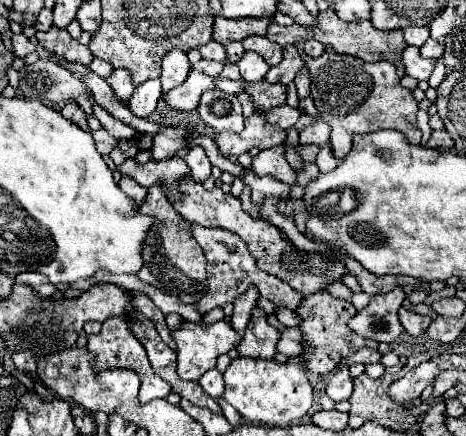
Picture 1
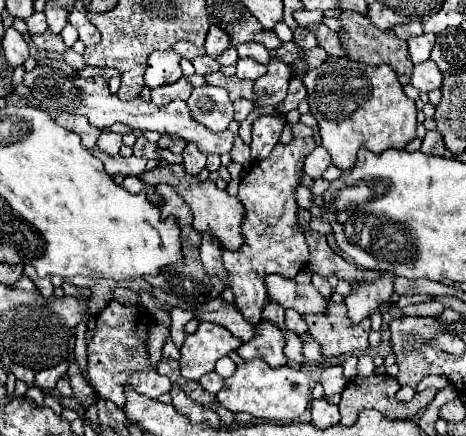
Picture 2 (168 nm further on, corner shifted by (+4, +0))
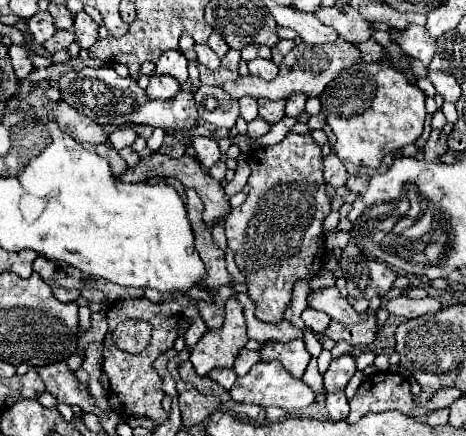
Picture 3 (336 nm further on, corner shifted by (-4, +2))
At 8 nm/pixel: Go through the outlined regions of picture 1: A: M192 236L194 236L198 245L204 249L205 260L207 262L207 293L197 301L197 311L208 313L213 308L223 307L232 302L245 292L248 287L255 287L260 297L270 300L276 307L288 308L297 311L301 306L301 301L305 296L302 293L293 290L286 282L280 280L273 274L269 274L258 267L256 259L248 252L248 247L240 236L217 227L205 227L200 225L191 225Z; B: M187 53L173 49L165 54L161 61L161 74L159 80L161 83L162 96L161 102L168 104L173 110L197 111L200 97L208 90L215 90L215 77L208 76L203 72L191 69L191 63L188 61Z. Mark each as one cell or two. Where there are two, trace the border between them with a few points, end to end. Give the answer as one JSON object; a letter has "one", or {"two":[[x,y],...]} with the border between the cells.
{"A":"one","B":{"two":[[190,68],[183,82],[163,93]]}}

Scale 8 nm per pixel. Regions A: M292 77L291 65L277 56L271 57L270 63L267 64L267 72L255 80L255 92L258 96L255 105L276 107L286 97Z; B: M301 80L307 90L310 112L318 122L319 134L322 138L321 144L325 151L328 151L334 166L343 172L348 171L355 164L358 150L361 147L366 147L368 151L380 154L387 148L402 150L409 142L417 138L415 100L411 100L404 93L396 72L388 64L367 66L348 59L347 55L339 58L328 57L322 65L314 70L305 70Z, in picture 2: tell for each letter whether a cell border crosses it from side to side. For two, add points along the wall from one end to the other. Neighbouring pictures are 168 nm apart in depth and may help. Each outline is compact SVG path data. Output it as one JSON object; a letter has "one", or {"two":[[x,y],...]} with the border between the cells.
{"A":"one","B":"one"}

